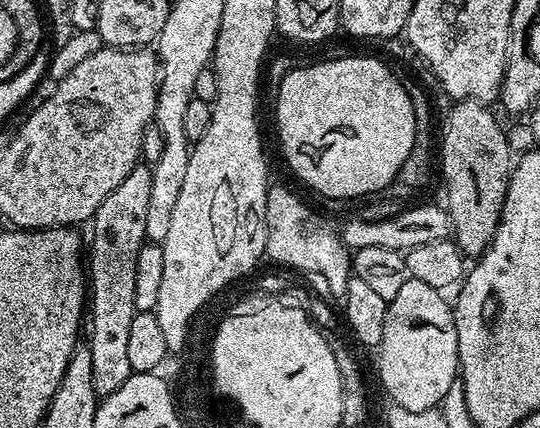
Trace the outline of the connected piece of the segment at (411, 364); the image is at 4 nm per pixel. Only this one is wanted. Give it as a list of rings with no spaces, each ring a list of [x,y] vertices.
[[[410,278],[407,282],[403,282],[403,286],[399,290],[399,294],[395,294],[395,298],[388,301],[389,309],[387,310],[387,318],[383,322],[383,338],[381,339],[381,346],[379,355],[381,357],[377,360],[377,368],[381,371],[381,384],[385,387],[385,392],[389,395],[388,399],[392,403],[403,406],[406,410],[431,410],[438,407],[441,399],[447,394],[447,390],[451,390],[451,386],[458,383],[459,369],[457,363],[459,362],[459,342],[455,334],[455,322],[453,321],[453,309],[450,301],[446,300],[444,295],[438,289],[427,286],[427,282],[419,282]]]

